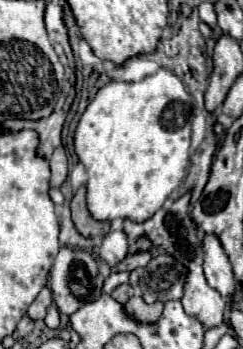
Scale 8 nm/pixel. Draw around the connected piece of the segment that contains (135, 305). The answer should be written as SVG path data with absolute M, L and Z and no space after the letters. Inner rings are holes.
M137 293L135 297L131 297L127 303L125 303L125 309L129 311L129 315L141 323L155 323L159 317L161 317L161 311L163 311L163 303L145 303L143 297Z

